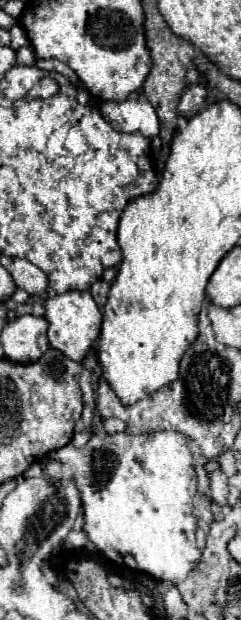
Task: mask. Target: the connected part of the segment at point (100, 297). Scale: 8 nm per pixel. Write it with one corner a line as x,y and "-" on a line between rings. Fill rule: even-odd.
98,279
92,287
90,287
90,293
94,297
94,301
100,305
100,309
104,307
106,303
106,297
108,297
108,289
110,289
110,283
106,283
104,279

